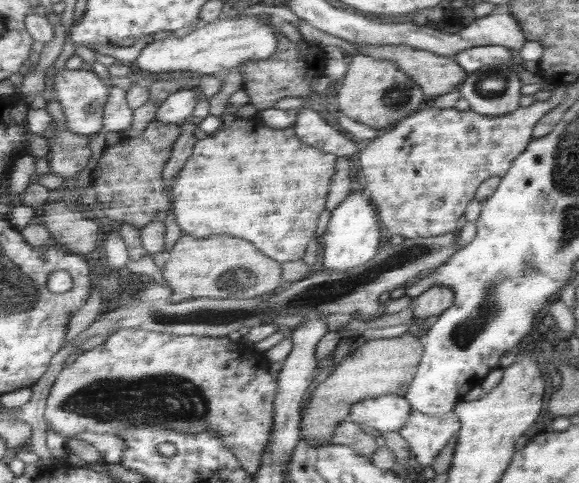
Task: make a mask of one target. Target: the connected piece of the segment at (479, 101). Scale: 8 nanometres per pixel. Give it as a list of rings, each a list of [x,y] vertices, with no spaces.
[[[487,64],[468,73],[458,89],[469,108],[486,116],[504,116],[519,107],[524,82],[511,64]]]

